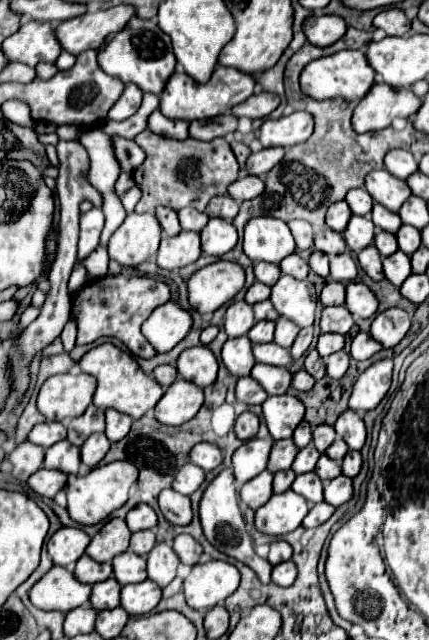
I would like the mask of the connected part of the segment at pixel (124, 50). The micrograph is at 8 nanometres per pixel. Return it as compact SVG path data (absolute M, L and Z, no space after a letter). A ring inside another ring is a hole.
M132 17L126 27L106 39L106 43L98 49L98 65L104 73L120 79L122 83L134 83L142 91L160 93L168 81L168 77L174 73L176 57L172 51L170 37L158 27L154 19L138 19ZM136 35L136 41L134 41Z

